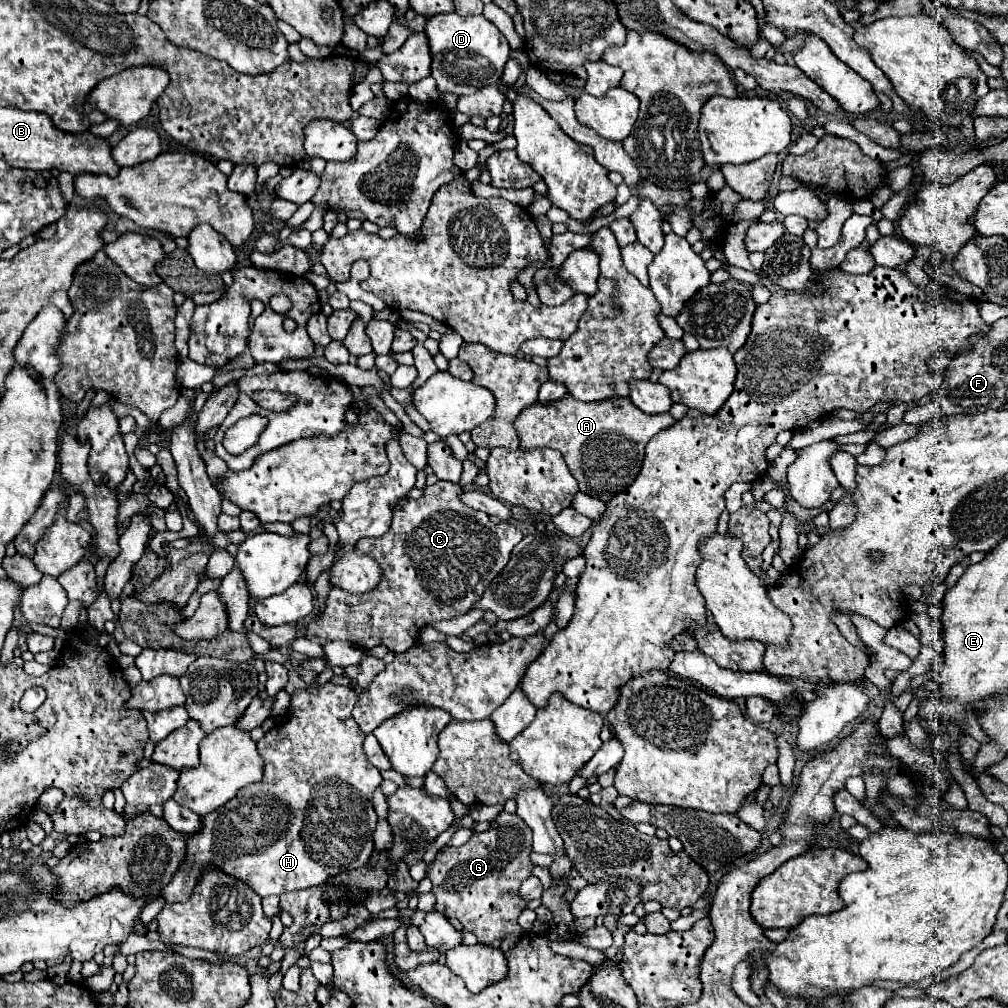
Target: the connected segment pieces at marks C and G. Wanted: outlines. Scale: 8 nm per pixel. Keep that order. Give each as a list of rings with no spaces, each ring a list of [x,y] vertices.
[[[438,481],[432,487],[424,487],[420,499],[402,499],[394,509],[390,531],[378,539],[360,539],[356,545],[358,551],[374,557],[384,569],[380,587],[366,595],[348,595],[342,589],[330,589],[324,613],[320,619],[310,621],[306,637],[318,645],[326,641],[350,641],[360,649],[386,645],[394,653],[404,653],[418,641],[422,627],[468,613],[492,579],[506,567],[514,545],[522,539],[522,531],[510,523],[492,523],[486,513],[466,507],[458,497],[462,491],[458,483]]]
[[[500,811],[496,817],[496,823],[484,833],[476,833],[470,837],[468,843],[462,847],[448,847],[442,855],[436,857],[436,861],[426,871],[426,877],[432,881],[432,893],[436,895],[436,911],[446,917],[456,917],[464,931],[470,931],[476,935],[478,943],[492,943],[496,939],[502,939],[506,935],[522,935],[522,929],[518,927],[516,919],[526,907],[524,899],[520,897],[518,889],[524,879],[530,877],[534,863],[530,859],[532,853],[532,831],[530,827],[516,815]]]

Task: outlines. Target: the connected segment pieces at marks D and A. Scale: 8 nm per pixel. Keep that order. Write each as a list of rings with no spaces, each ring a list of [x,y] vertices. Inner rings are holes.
[[[446,13],[446,15],[434,15],[428,23],[424,33],[430,39],[430,51],[432,51],[432,77],[436,79],[438,91],[450,91],[456,95],[470,95],[476,93],[482,87],[494,85],[498,77],[502,77],[504,63],[510,59],[510,47],[506,37],[500,33],[500,29],[488,21],[484,15],[474,17],[462,17],[458,13]]]
[[[564,395],[560,401],[550,405],[534,403],[524,409],[516,419],[516,431],[520,435],[520,449],[556,449],[562,451],[562,457],[578,481],[582,493],[610,501],[614,495],[630,487],[636,479],[646,443],[662,429],[674,425],[674,417],[670,413],[662,415],[646,415],[630,403],[630,399],[606,399],[598,403],[584,403],[574,399],[572,395]]]

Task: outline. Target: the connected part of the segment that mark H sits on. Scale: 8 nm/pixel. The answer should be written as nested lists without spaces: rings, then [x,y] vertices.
[[[332,683],[322,687],[310,685],[292,695],[290,711],[294,713],[258,741],[258,751],[266,761],[262,781],[246,785],[230,803],[226,803],[226,807],[204,817],[202,831],[192,835],[188,843],[186,861],[162,891],[162,897],[168,903],[182,903],[190,897],[200,877],[200,867],[208,861],[228,875],[250,883],[260,897],[316,887],[334,875],[364,867],[370,861],[374,847],[372,833],[378,821],[372,809],[372,793],[382,783],[382,777],[362,751],[366,733],[352,717],[354,703],[356,693],[350,687]]]

